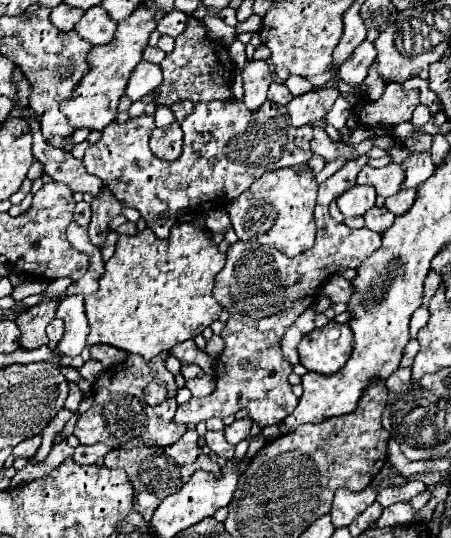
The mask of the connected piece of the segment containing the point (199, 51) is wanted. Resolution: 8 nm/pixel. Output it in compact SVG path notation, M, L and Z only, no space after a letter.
M190 16L186 30L176 38L176 48L174 52L166 54L166 58L160 64L164 72L164 82L156 90L160 94L156 104L172 106L178 100L191 100L193 102L210 102L210 100L234 100L232 90L230 90L230 74L232 74L232 60L228 56L228 48L212 40L208 36L206 26Z

